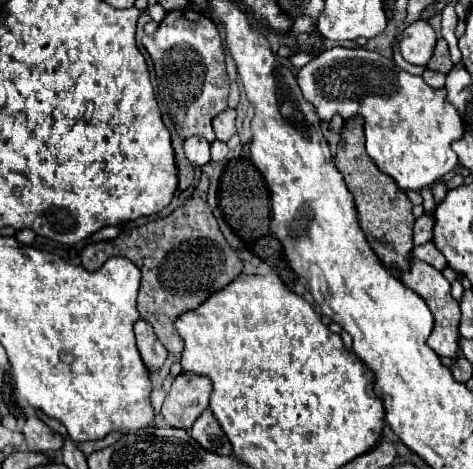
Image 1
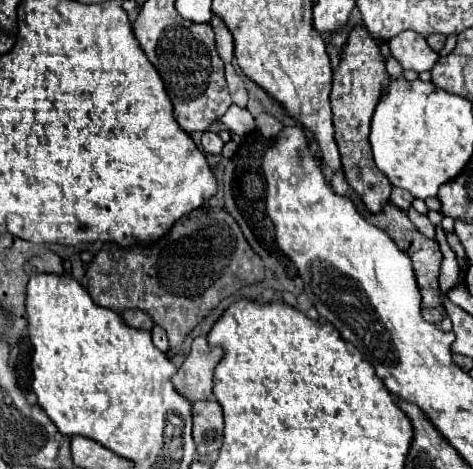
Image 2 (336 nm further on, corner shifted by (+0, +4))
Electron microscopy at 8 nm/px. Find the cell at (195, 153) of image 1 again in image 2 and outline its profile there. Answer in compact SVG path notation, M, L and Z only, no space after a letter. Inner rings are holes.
M204 132L204 136L202 136L202 148L204 148L204 152L220 154L220 152L222 152L222 146L224 146L224 142L220 140L218 134L214 134L214 132Z

